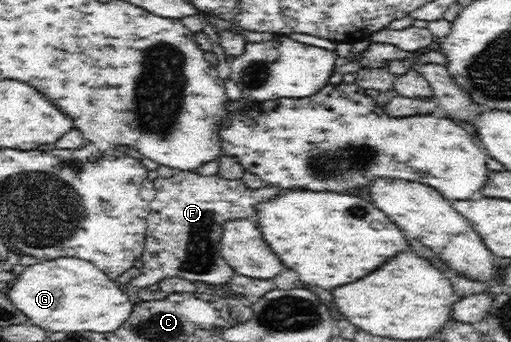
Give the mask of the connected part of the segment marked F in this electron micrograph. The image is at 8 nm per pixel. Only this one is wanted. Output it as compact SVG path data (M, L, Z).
M180 171L169 178L158 176L153 180L153 186L156 194L150 203L147 216L144 250L137 265L138 275L127 283L130 290L135 291L158 284L163 278L170 277L182 277L193 283L202 281L211 286L226 284L233 277L234 270L224 260L221 253L224 223L241 218L256 221L256 204L260 204L264 200L272 200L279 194L279 189L274 186L252 190L245 186L241 178L228 180L219 173L206 176L196 173L196 171Z

